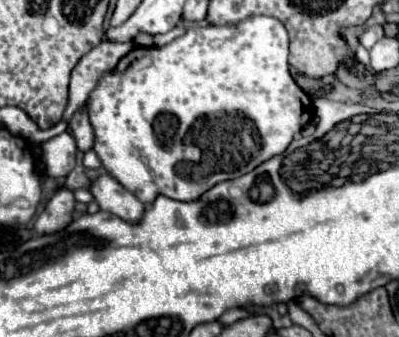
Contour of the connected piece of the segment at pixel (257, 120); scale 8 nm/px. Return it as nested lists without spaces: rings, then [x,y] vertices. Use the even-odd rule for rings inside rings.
[[[252,16],[252,18],[244,18],[236,24],[224,24],[224,26],[208,24],[208,26],[190,28],[190,30],[186,30],[184,36],[172,40],[170,44],[166,44],[162,48],[136,46],[124,58],[120,58],[120,62],[116,64],[114,70],[106,72],[98,80],[96,88],[90,92],[90,96],[86,100],[86,108],[88,108],[90,124],[94,130],[94,148],[92,150],[98,154],[98,158],[100,158],[102,166],[108,170],[108,174],[114,176],[124,188],[128,188],[144,204],[150,204],[158,194],[164,194],[174,200],[196,200],[196,196],[200,196],[202,192],[212,188],[212,184],[216,184],[220,180],[238,178],[238,176],[250,172],[252,168],[256,168],[256,164],[262,164],[264,160],[284,152],[284,148],[288,148],[288,144],[292,142],[294,132],[300,132],[304,128],[304,124],[310,122],[312,112],[314,112],[310,96],[294,82],[294,78],[290,76],[290,70],[288,70],[288,30],[280,20],[276,20],[272,16]]]

